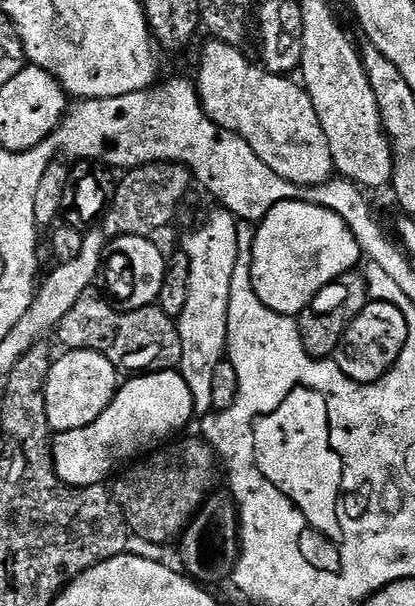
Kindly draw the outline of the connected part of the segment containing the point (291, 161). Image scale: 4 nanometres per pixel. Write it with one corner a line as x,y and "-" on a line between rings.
218,40
208,41
199,62
197,89
203,110
217,126
240,134
285,180
300,186
320,186
335,174
329,140
317,120
313,100
294,77
268,74
262,65
250,62
238,45

